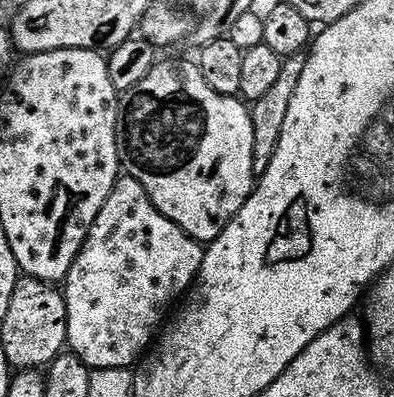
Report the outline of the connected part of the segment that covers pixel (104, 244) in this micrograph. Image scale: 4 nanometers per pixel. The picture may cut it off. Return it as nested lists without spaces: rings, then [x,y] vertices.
[[[122,179],[113,192],[111,208],[117,211],[117,220],[111,221],[105,232],[98,234],[97,244],[90,243],[81,249],[81,255],[77,257],[63,281],[65,312],[69,315],[67,344],[72,355],[78,356],[91,370],[132,369],[137,355],[149,343],[149,347],[154,343],[153,331],[162,327],[161,319],[164,318],[165,311],[173,303],[176,305],[192,289],[197,274],[201,271],[203,259],[202,245],[170,222],[153,205],[148,192],[138,181],[136,184],[133,180]]]

